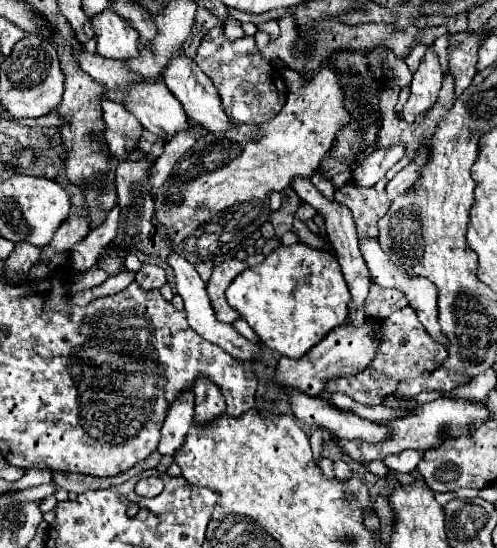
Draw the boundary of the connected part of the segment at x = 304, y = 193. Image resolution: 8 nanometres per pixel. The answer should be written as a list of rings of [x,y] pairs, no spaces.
[[[297,178],[295,182],[291,182],[291,186],[295,188],[295,192],[301,196],[303,202],[311,204],[325,220],[325,228],[327,228],[327,236],[331,240],[331,246],[337,254],[337,260],[341,264],[341,270],[343,270],[343,276],[345,276],[345,282],[351,290],[351,302],[355,306],[363,306],[365,302],[365,296],[369,292],[369,286],[371,286],[371,278],[369,278],[369,270],[367,270],[367,264],[361,256],[361,250],[359,250],[359,244],[357,244],[357,228],[355,228],[355,222],[351,218],[351,210],[335,200],[329,200],[325,198],[313,184],[309,178]]]

